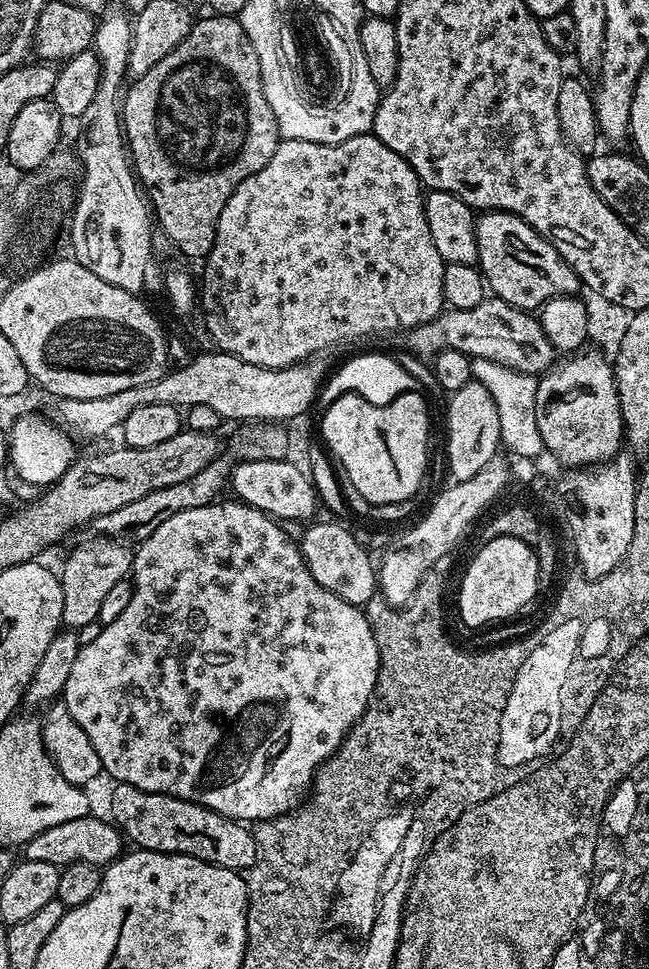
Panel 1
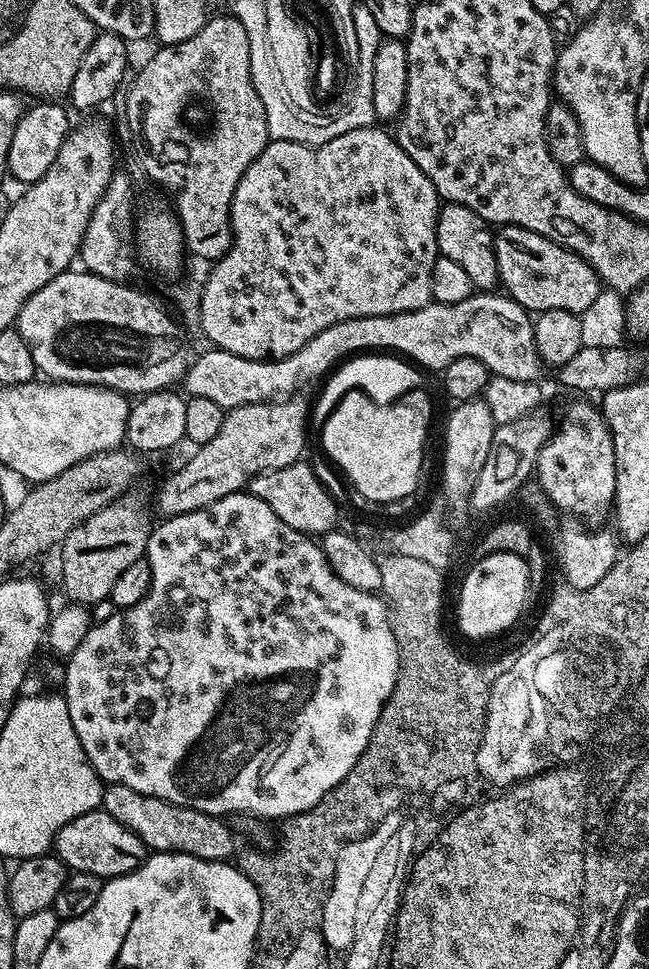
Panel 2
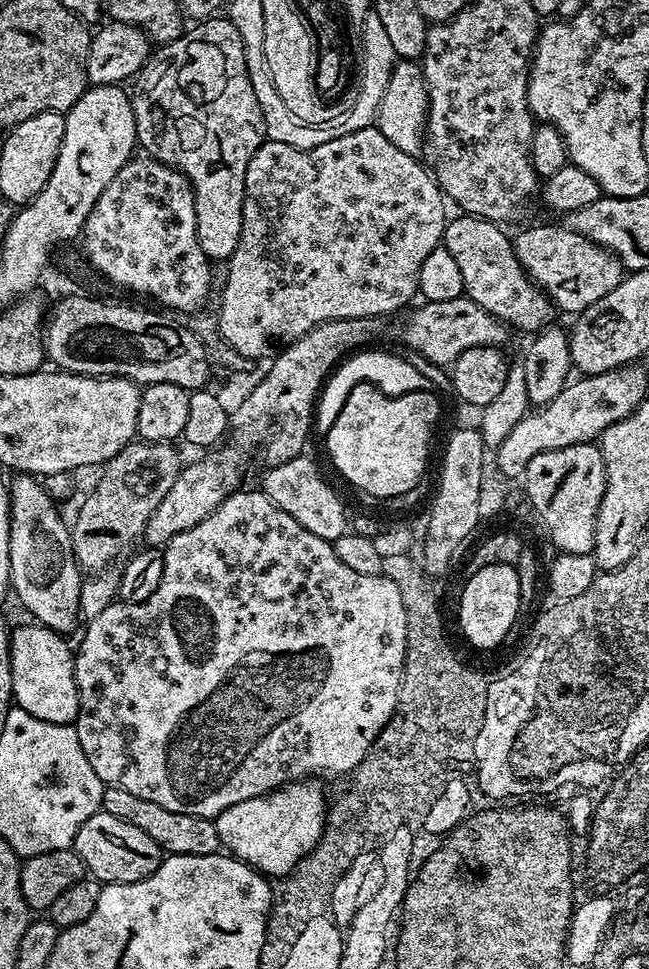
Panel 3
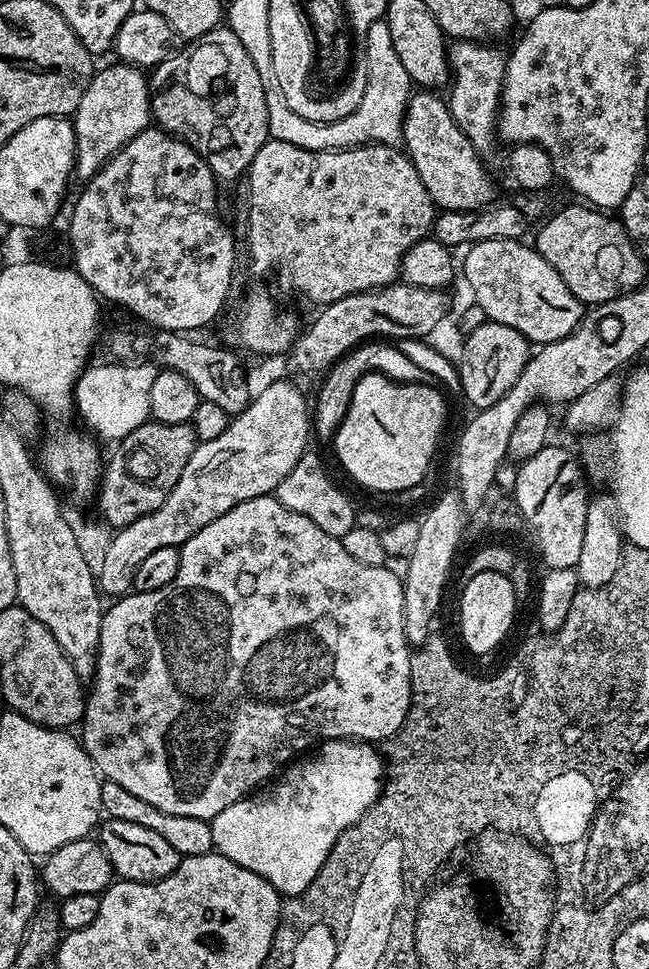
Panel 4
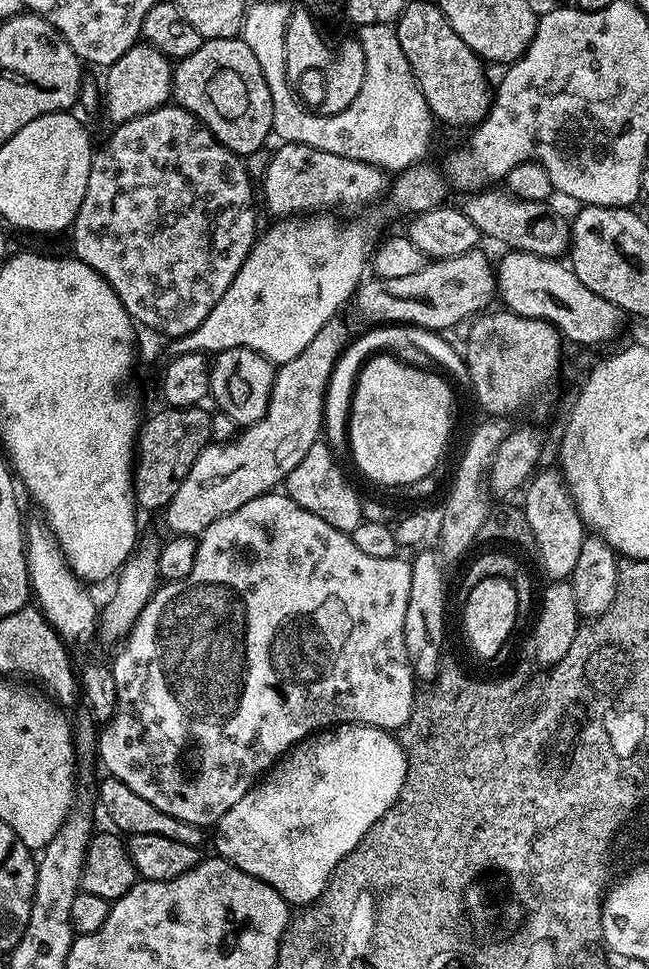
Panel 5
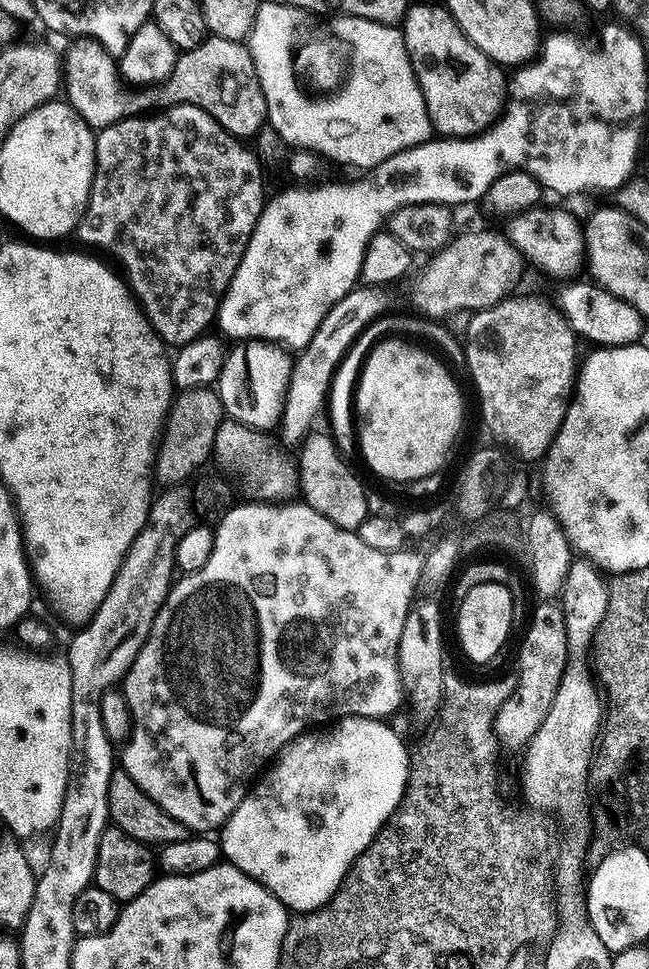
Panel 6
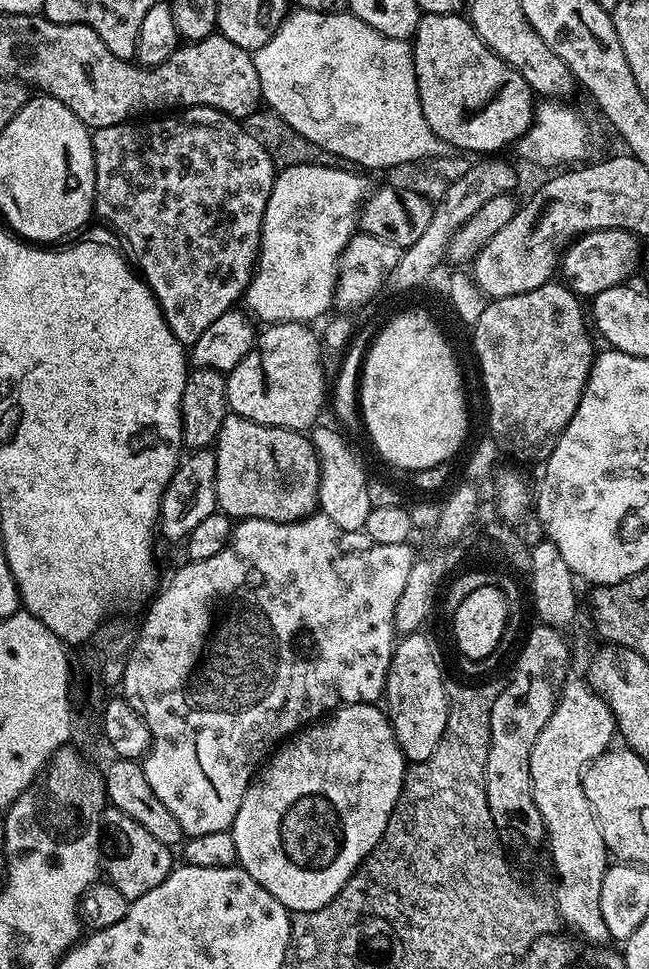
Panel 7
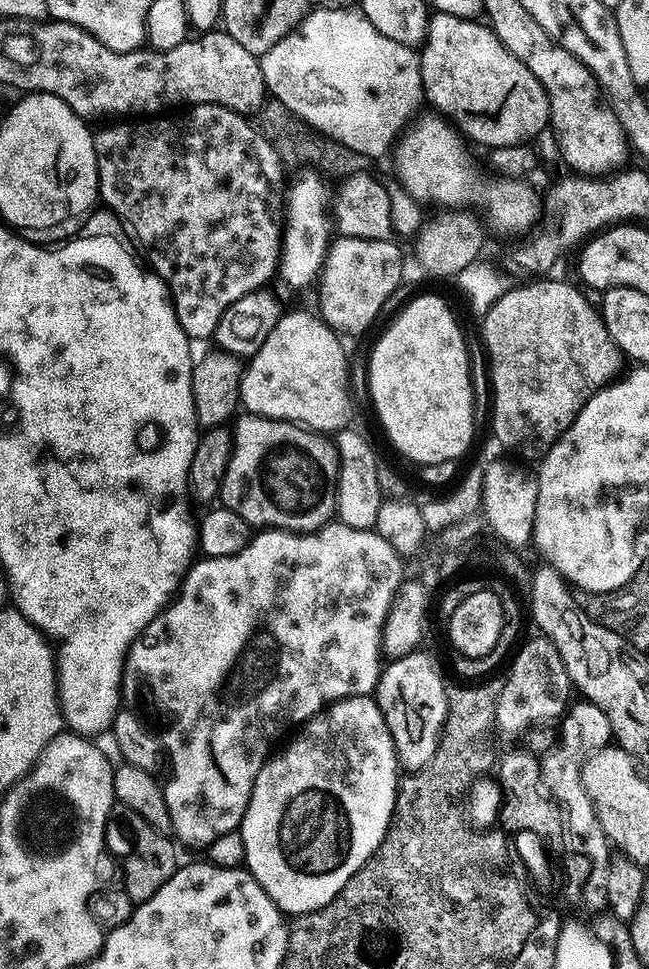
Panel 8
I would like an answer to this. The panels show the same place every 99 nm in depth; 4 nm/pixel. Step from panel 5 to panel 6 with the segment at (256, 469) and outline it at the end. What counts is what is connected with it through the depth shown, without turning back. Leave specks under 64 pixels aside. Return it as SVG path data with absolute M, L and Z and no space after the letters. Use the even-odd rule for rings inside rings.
M357 286L351 292L347 292L328 311L326 318L322 318L322 322L318 326L318 330L314 330L310 342L295 357L292 365L292 378L288 383L286 415L282 420L285 441L300 440L307 434L312 419L319 414L320 407L322 407L321 412L325 407L333 376L341 364L341 360L359 338L363 329L367 328L377 317L381 317L389 311L388 296L384 291L385 289L380 286Z

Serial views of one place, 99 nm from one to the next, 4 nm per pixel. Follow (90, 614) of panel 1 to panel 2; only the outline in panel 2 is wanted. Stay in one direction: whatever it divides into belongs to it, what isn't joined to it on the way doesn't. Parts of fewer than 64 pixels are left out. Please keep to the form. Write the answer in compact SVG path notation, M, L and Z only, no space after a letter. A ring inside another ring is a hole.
M130 490L102 510L90 514L59 545L60 580L64 583L67 599L74 604L93 606L99 600L107 601L114 590L114 582L130 565L145 559L148 536L153 525L148 524L148 512L140 495Z

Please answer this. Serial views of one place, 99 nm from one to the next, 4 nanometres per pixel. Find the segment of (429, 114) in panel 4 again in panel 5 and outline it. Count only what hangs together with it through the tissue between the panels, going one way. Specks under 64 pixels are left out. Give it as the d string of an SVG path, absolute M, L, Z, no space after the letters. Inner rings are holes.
M496 186L483 190L472 190L462 203L462 210L470 222L474 222L481 237L497 240L508 248L516 248L517 253L530 252L542 256L558 258L567 251L570 244L570 230L567 223L556 218L545 201L517 200L511 192ZM498 188L498 189L496 189ZM485 191L485 192L484 192ZM500 191L500 192L499 192Z

